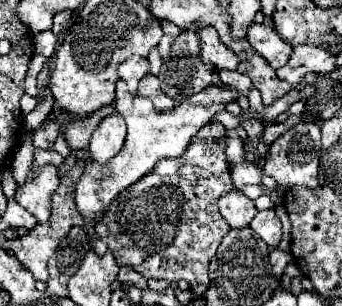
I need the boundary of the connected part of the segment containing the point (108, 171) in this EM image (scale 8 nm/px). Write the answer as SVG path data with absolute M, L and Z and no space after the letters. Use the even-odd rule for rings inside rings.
M119 80L117 82L115 104L117 104L117 112L127 122L125 146L107 164L97 164L93 160L87 160L87 168L85 168L85 172L79 178L77 188L75 188L77 210L83 214L85 222L89 224L89 234L93 232L93 218L97 218L101 212L105 212L107 206L113 202L113 198L117 198L117 194L121 190L131 186L135 180L143 178L159 160L163 160L163 158L177 158L179 154L183 154L187 150L191 138L205 124L209 124L211 118L217 112L225 110L225 106L229 102L233 102L233 100L235 100L235 96L231 94L231 90L227 90L223 86L217 86L217 84L209 84L203 92L187 96L187 98L179 100L173 110L159 114L159 112L153 110L153 106L151 106L151 102L147 98L131 94L125 88L125 82Z

